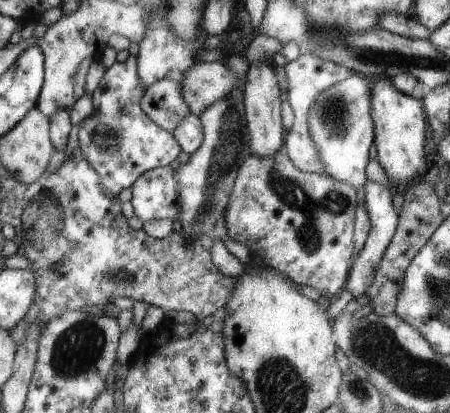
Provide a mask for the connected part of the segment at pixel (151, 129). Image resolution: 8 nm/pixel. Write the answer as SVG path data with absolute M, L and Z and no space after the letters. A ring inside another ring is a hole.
M130 55L125 61L115 62L106 68L101 83L92 93L93 112L79 124L79 147L86 154L87 161L98 172L107 193L113 196L118 196L125 187L132 187L138 177L146 171L159 166L169 166L175 159L184 157L182 146L179 145L174 133L161 129L143 113L140 101L144 93L142 80L138 74L138 56ZM99 125L109 125L115 129L115 135L119 139L119 145L115 149L103 151L93 141L93 133Z

